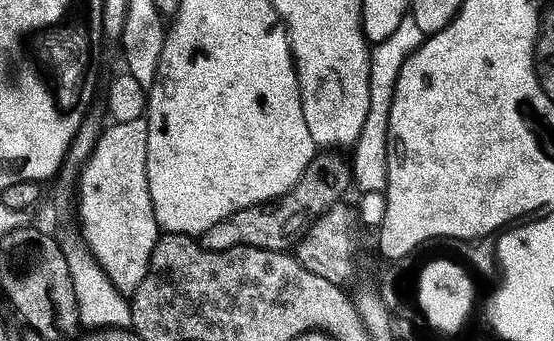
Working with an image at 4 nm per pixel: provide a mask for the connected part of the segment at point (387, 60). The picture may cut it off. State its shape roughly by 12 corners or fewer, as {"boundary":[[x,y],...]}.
{"boundary":[[413,17],[371,54],[371,106],[351,161],[365,194],[388,188],[397,80],[425,35]]}

